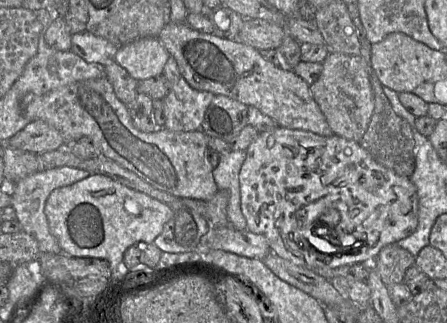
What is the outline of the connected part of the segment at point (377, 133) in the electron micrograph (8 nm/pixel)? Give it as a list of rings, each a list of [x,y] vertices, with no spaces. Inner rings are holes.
[[[362,34],[359,41],[361,43],[361,56],[368,64],[369,78],[375,104],[368,129],[360,143],[377,163],[400,176],[411,178],[416,169],[416,145],[411,126],[404,118],[395,112],[383,91],[383,84],[370,65],[372,44],[367,40],[366,34]]]

